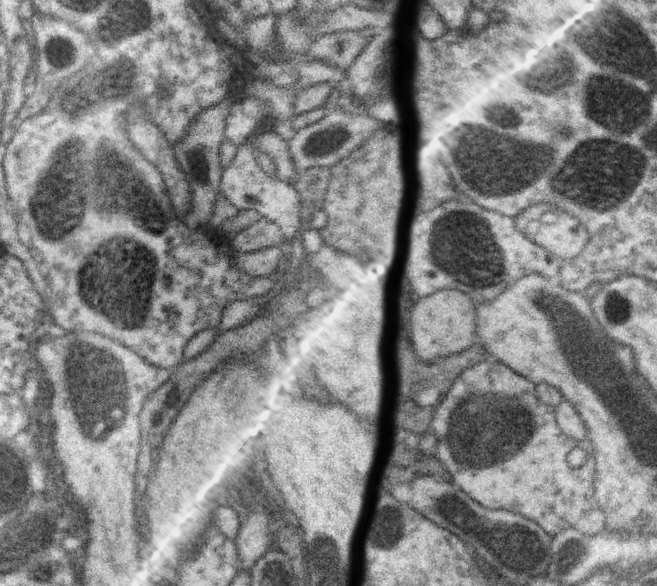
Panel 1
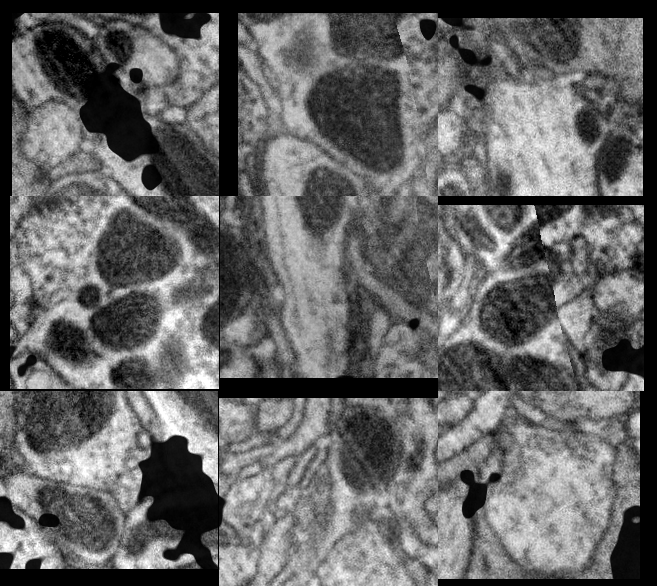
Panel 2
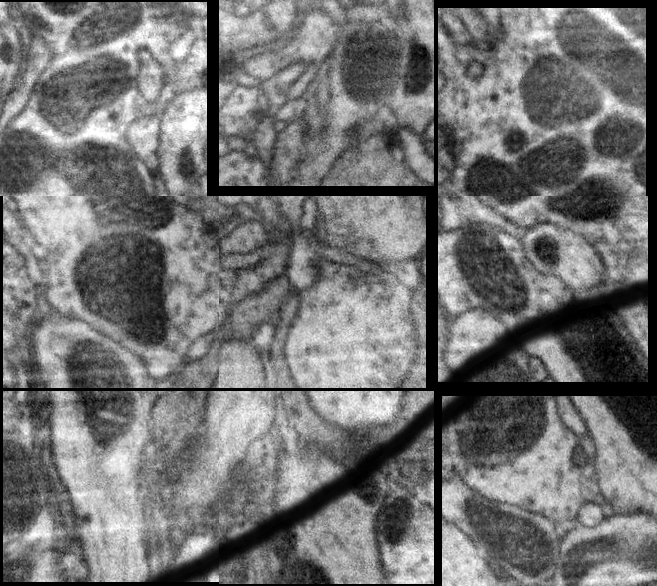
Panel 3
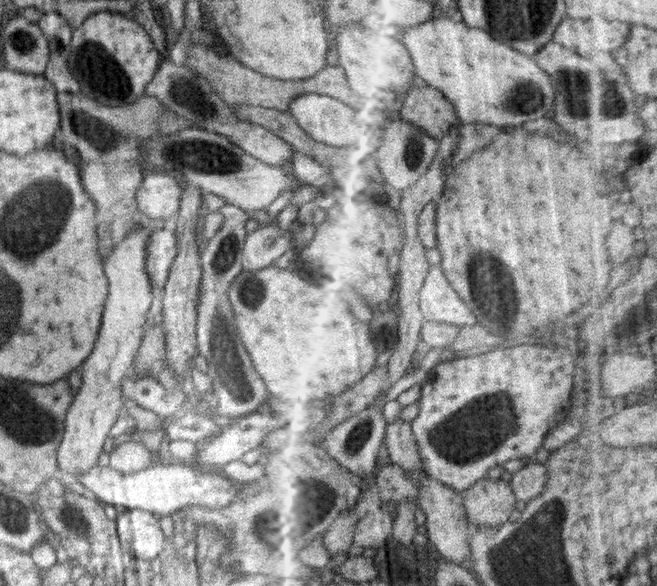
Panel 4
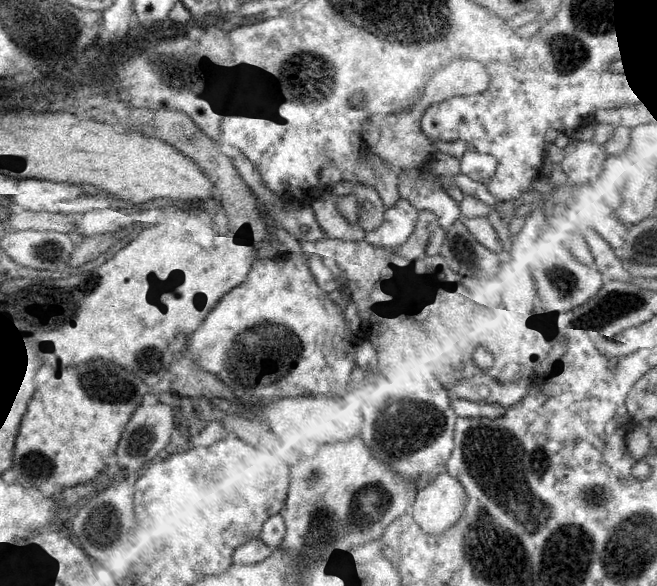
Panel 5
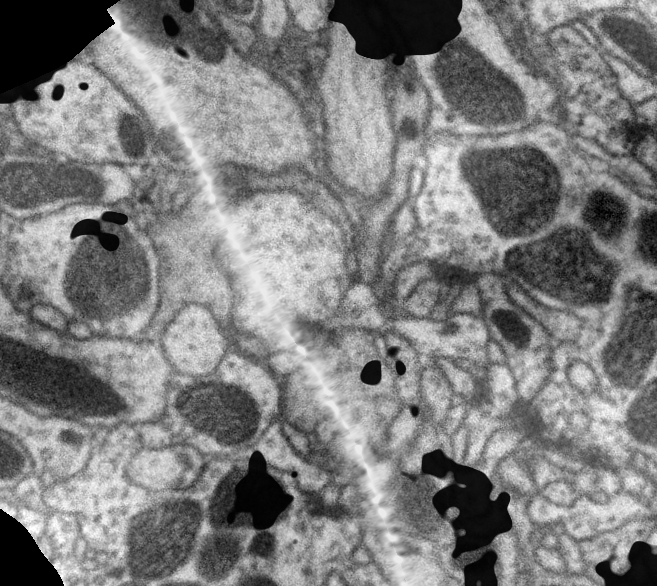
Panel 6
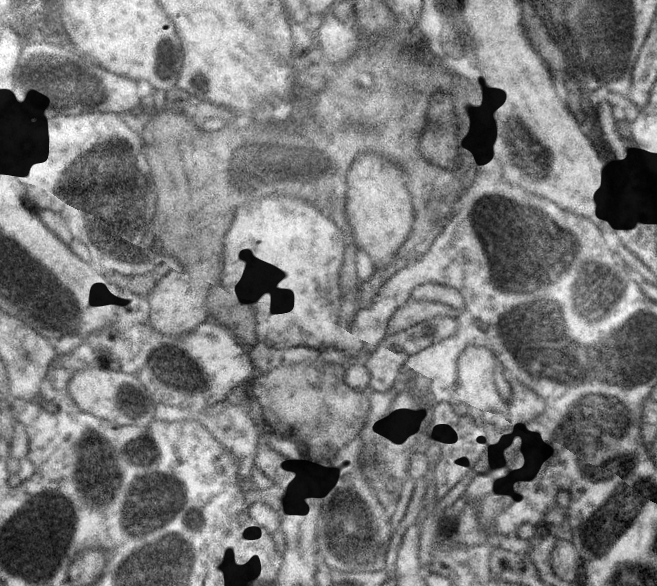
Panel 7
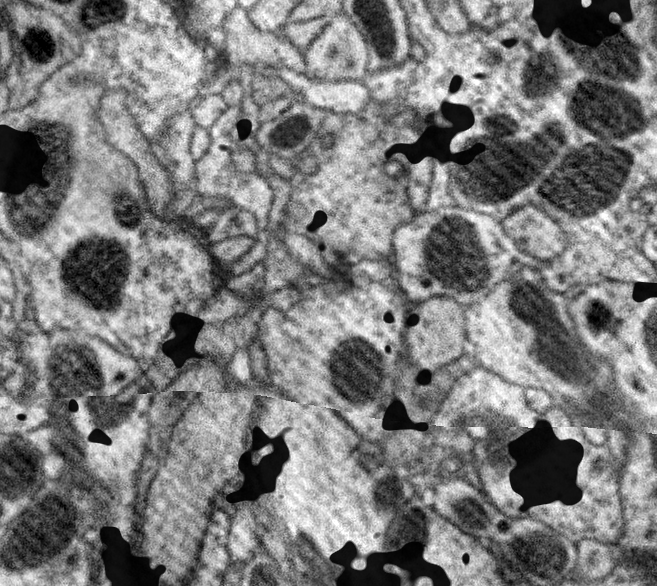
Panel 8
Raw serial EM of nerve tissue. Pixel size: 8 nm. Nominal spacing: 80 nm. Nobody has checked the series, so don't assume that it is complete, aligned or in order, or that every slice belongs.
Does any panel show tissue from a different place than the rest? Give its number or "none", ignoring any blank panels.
4

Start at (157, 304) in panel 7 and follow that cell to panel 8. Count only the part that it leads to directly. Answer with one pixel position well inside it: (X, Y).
(435, 335)

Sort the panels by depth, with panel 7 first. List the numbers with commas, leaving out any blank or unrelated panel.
7, 2, 3, 6, 1, 8, 5

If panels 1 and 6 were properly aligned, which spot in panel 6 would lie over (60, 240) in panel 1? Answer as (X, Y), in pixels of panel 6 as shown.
(588, 190)

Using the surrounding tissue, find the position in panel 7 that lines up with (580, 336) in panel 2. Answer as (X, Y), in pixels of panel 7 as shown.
(513, 390)

